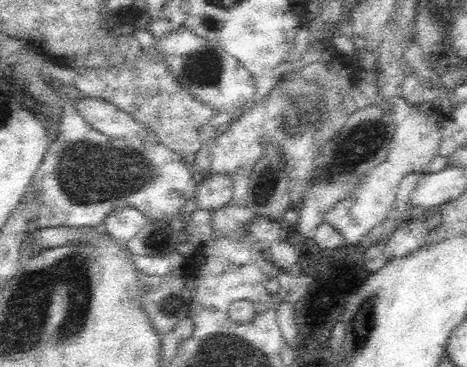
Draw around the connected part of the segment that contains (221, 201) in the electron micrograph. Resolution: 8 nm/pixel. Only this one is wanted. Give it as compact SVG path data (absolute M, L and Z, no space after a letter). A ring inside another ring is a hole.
M222 173L204 176L194 188L193 200L196 202L197 208L212 212L230 204L233 181L233 177Z

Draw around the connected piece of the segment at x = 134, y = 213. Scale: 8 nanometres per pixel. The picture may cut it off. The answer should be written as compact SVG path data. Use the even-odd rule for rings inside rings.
M123 206L113 210L105 218L105 232L114 237L116 241L125 244L131 239L146 223L146 215L132 206Z

